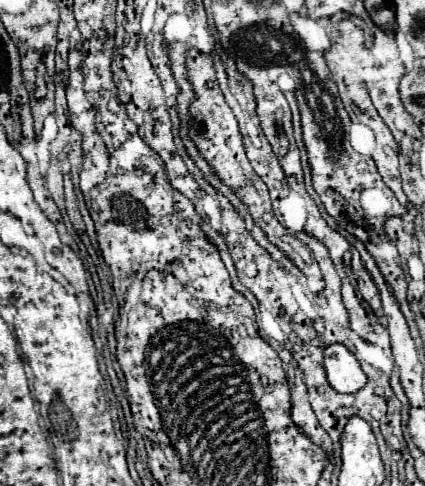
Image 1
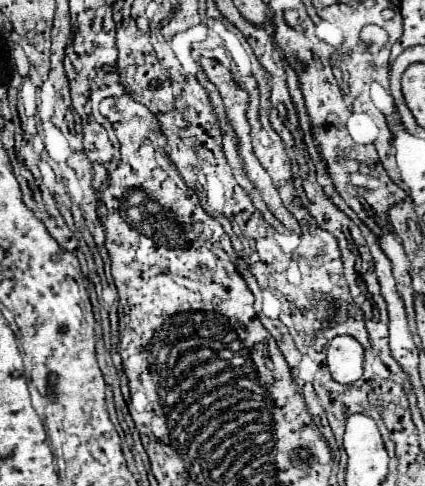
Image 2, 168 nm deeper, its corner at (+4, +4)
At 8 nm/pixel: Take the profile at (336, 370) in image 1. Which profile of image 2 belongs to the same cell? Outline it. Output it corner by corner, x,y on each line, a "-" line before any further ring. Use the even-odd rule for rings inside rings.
336,336
328,346
328,368
336,382
356,382
364,372
362,344
352,336

